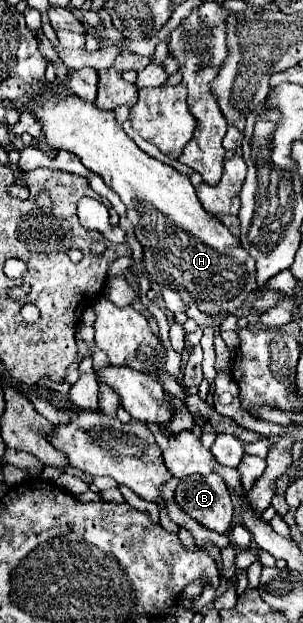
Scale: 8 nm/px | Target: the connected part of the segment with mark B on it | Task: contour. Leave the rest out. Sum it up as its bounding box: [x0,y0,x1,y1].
[174,473,234,533]

